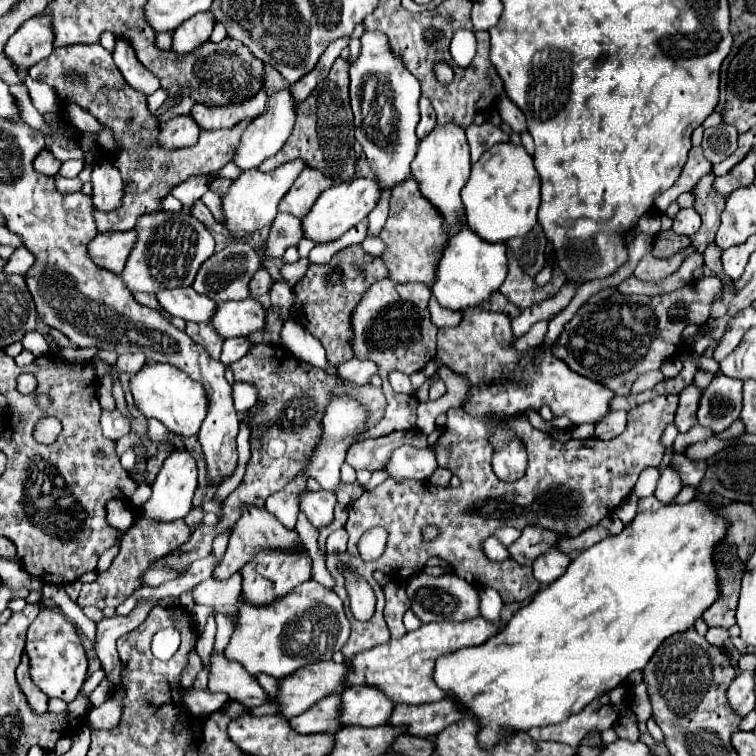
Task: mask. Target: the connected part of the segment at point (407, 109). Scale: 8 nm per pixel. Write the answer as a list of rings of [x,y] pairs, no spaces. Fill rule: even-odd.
[[[367,30],[361,36],[361,54],[359,58],[353,62],[351,70],[351,108],[355,114],[355,138],[357,142],[363,146],[365,158],[369,162],[369,166],[373,168],[373,172],[377,174],[379,186],[381,190],[385,188],[393,188],[399,182],[407,180],[411,176],[409,164],[415,158],[417,152],[417,136],[415,136],[415,128],[419,122],[419,98],[421,98],[421,84],[419,80],[405,68],[405,62],[401,62],[401,58],[393,52],[387,34],[381,34],[379,30]],[[383,112],[389,118],[389,112],[399,112],[399,118],[393,118],[389,122],[383,122]]]

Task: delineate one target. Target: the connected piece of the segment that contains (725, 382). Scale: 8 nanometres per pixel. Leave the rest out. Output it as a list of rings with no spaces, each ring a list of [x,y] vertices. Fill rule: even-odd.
[[[717,374],[715,380],[705,388],[697,418],[701,426],[711,428],[713,432],[727,430],[741,412],[741,384],[737,378]]]

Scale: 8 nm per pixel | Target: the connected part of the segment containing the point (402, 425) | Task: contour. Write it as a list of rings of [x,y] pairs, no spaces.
[[[385,390],[387,396],[387,408],[385,408],[385,416],[371,428],[367,430],[359,442],[367,440],[367,438],[379,438],[379,436],[387,436],[391,432],[405,432],[405,430],[413,430],[417,428],[415,420],[417,420],[417,407],[419,401],[416,396],[411,396],[411,401],[401,401],[397,398],[397,394],[393,394],[393,390]]]

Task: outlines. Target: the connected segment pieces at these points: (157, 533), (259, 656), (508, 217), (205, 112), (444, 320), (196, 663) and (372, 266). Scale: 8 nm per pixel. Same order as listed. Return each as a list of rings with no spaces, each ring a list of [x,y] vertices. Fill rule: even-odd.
[[[141,518],[135,522],[135,526],[123,536],[121,540],[121,550],[117,554],[117,558],[111,562],[109,570],[99,572],[95,582],[83,584],[81,594],[79,594],[79,606],[95,606],[95,608],[105,608],[105,606],[113,606],[117,608],[119,604],[123,604],[123,600],[135,590],[139,588],[139,576],[145,572],[145,568],[149,566],[149,562],[153,562],[159,556],[171,554],[175,548],[179,548],[183,542],[189,540],[189,528],[182,523],[182,519],[174,522],[153,522],[147,518]]]
[[[309,580],[269,606],[239,606],[237,624],[225,648],[225,658],[239,662],[253,678],[265,672],[281,680],[313,662],[331,660],[331,656],[343,648],[347,638],[349,620],[341,598],[319,582]]]
[[[499,142],[491,150],[487,150],[473,166],[467,184],[461,190],[461,198],[467,210],[467,224],[487,242],[507,242],[515,236],[525,236],[537,224],[537,212],[541,202],[541,180],[533,166],[533,158],[521,144]]]
[[[263,86],[255,96],[237,104],[225,104],[225,106],[195,104],[191,116],[195,118],[199,128],[229,128],[241,122],[243,118],[259,116],[265,110],[265,104],[267,104],[267,88]]]
[[[429,300],[429,314],[431,314],[431,322],[435,324],[435,326],[457,326],[457,324],[461,324],[461,320],[463,320],[463,314],[461,312],[457,312],[457,310],[447,310],[447,308],[443,308],[443,306],[439,306],[439,302],[437,300]]]
[[[193,650],[193,652],[189,654],[189,662],[187,662],[185,670],[183,670],[183,678],[181,678],[181,684],[183,684],[185,688],[191,688],[201,668],[203,668],[203,662],[201,662],[201,658],[197,656],[197,652]]]
[[[349,246],[339,250],[329,264],[309,264],[307,274],[293,286],[297,296],[291,318],[299,322],[305,330],[309,330],[327,350],[327,358],[333,366],[339,366],[351,358],[353,352],[353,310],[361,302],[363,294],[371,284],[387,278],[389,272],[381,258],[365,254],[359,246]]]

